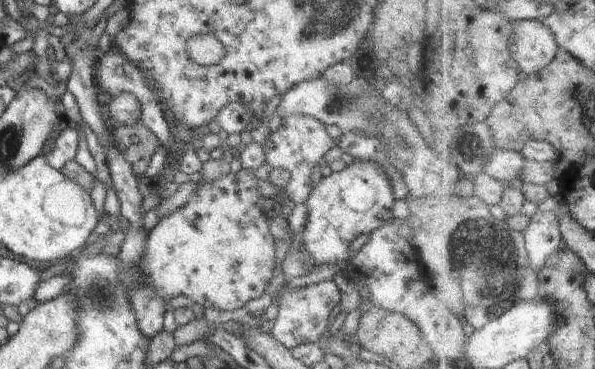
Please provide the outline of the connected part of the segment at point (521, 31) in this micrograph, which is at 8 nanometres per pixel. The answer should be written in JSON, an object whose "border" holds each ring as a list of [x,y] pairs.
{"border":[[[521,20],[512,30],[512,56],[527,74],[540,72],[557,56],[560,43],[556,33],[541,20]]]}

